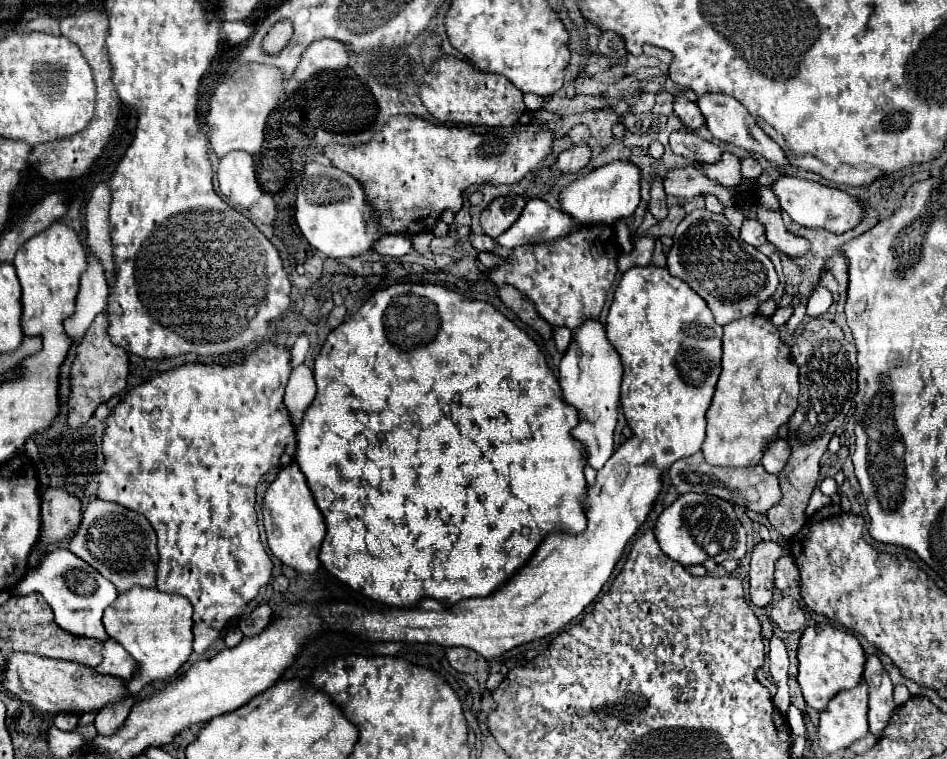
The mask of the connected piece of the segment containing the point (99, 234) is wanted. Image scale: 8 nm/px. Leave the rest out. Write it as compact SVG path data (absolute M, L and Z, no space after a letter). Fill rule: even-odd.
M99 184L87 202L85 228L87 228L87 248L99 260L105 270L107 286L115 284L115 262L111 256L111 238L109 238L109 186Z

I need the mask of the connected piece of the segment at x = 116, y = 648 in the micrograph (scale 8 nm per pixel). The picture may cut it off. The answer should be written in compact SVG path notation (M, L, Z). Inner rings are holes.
M107 638L103 642L103 660L95 670L99 674L109 674L109 676L117 676L123 680L131 680L131 674L135 670L135 660L127 654L123 646Z

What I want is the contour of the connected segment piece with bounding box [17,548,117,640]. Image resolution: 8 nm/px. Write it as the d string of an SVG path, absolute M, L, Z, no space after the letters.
M67 548L51 550L37 568L31 568L27 572L27 576L17 586L17 592L21 596L39 592L47 600L47 604L53 608L55 622L65 632L75 636L89 636L97 640L107 638L101 616L103 616L103 610L117 598L117 588L107 578L103 578L93 566L89 566L85 560L77 558L71 550Z

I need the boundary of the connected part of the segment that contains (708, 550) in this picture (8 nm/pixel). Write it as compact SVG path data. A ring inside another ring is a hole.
M683 494L671 506L667 506L653 528L653 534L661 546L661 550L675 562L683 566L701 564L707 558L715 562L723 562L729 558L743 558L747 552L745 546L745 530L737 520L733 506L727 500L707 496L707 494Z

